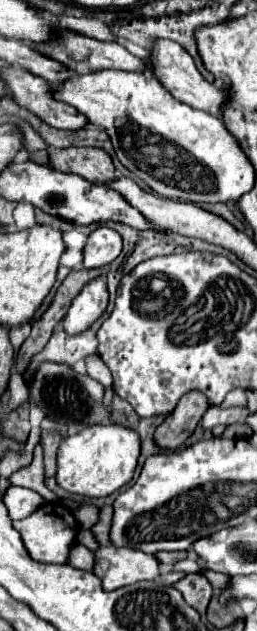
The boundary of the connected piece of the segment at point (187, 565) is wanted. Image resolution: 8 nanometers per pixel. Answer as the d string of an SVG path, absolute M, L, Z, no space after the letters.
M191 556L185 560L176 562L172 568L172 571L186 573L201 573L202 569L197 563L197 557Z

